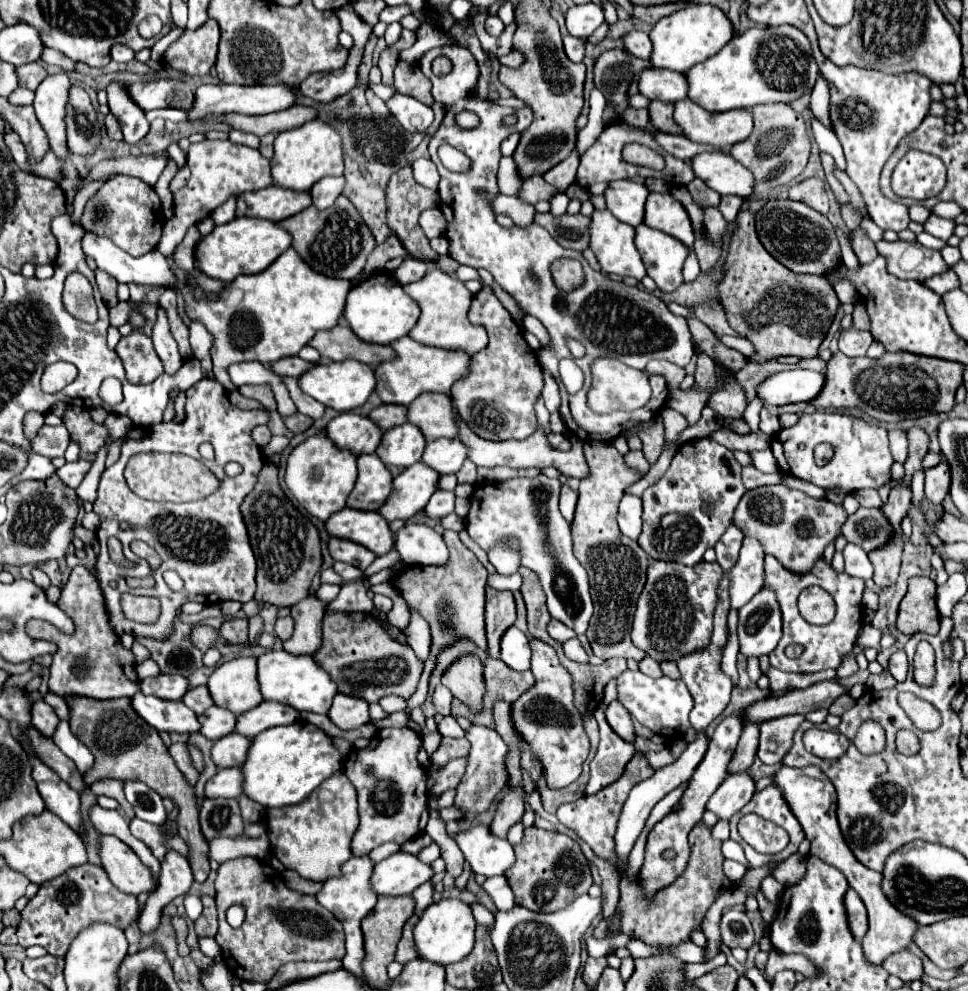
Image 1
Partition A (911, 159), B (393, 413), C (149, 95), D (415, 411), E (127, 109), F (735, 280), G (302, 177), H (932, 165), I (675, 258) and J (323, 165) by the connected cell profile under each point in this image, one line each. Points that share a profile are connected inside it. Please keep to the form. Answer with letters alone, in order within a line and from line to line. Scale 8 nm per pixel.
A H
B
C
D
E
F
G J
I

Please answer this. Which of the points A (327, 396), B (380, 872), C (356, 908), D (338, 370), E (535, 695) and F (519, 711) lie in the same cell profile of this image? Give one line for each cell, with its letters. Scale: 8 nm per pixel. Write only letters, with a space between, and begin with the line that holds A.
A D
B
C
E F

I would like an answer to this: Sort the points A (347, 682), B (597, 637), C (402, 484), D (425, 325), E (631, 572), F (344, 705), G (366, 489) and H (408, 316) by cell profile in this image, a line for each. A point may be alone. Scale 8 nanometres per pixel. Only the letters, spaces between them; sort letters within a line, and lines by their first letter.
A
B E
C
D
F
G
H

